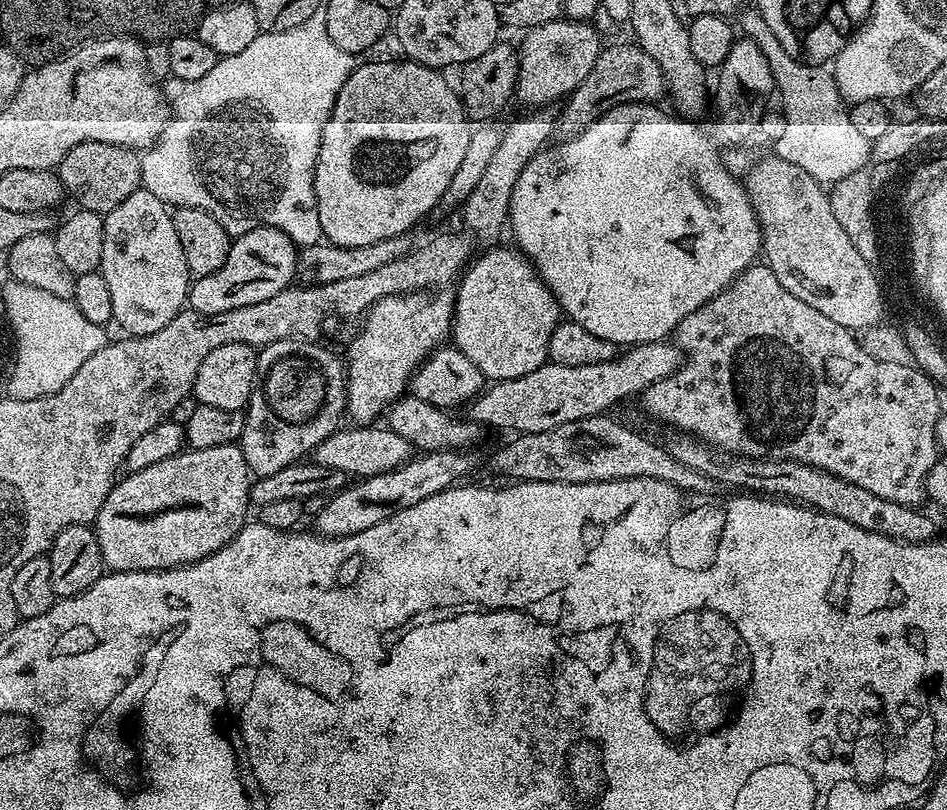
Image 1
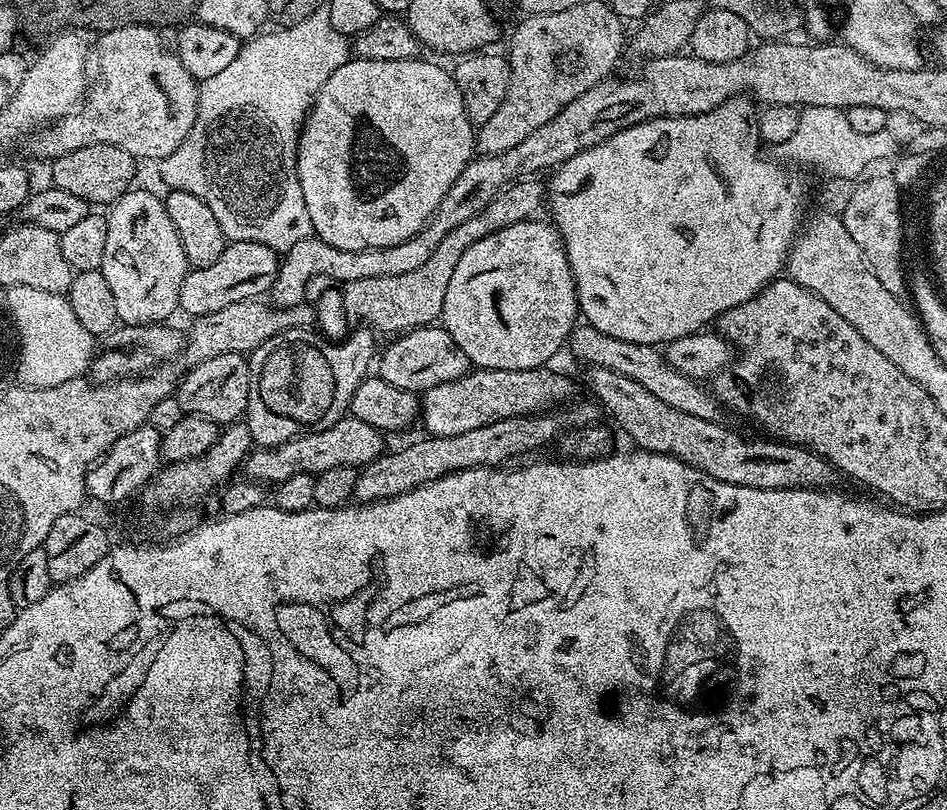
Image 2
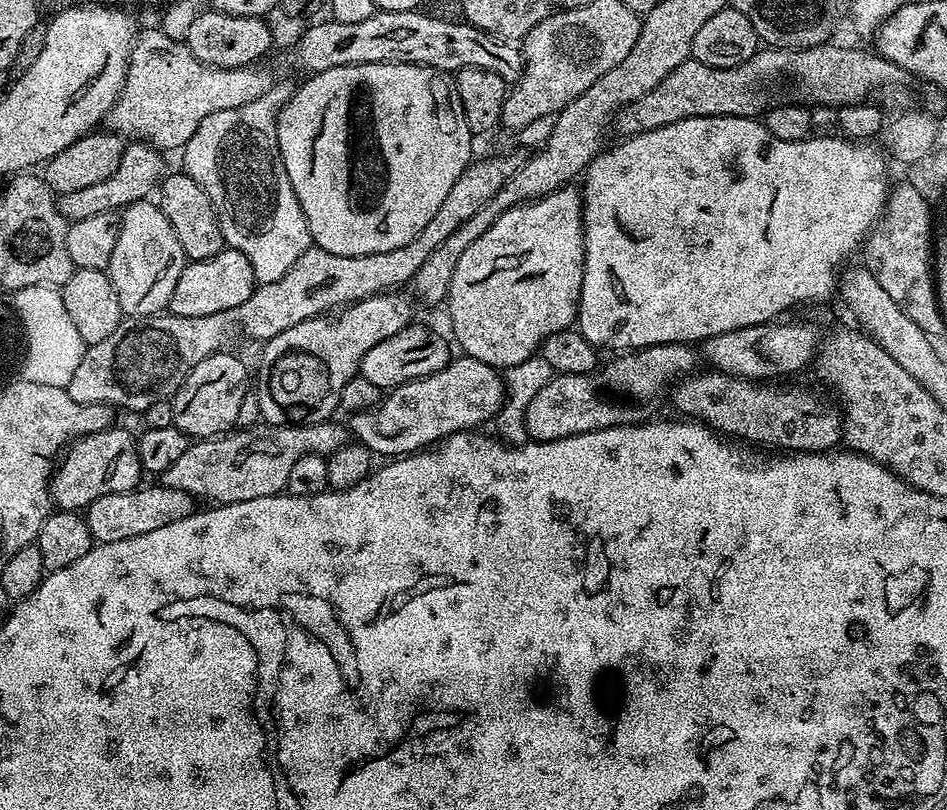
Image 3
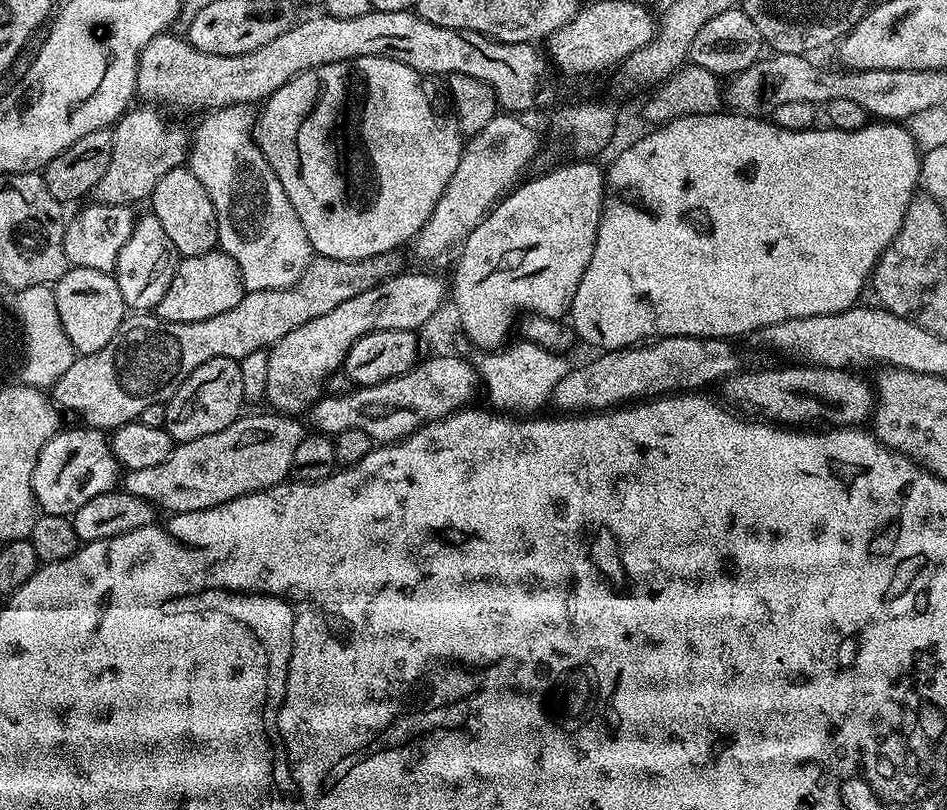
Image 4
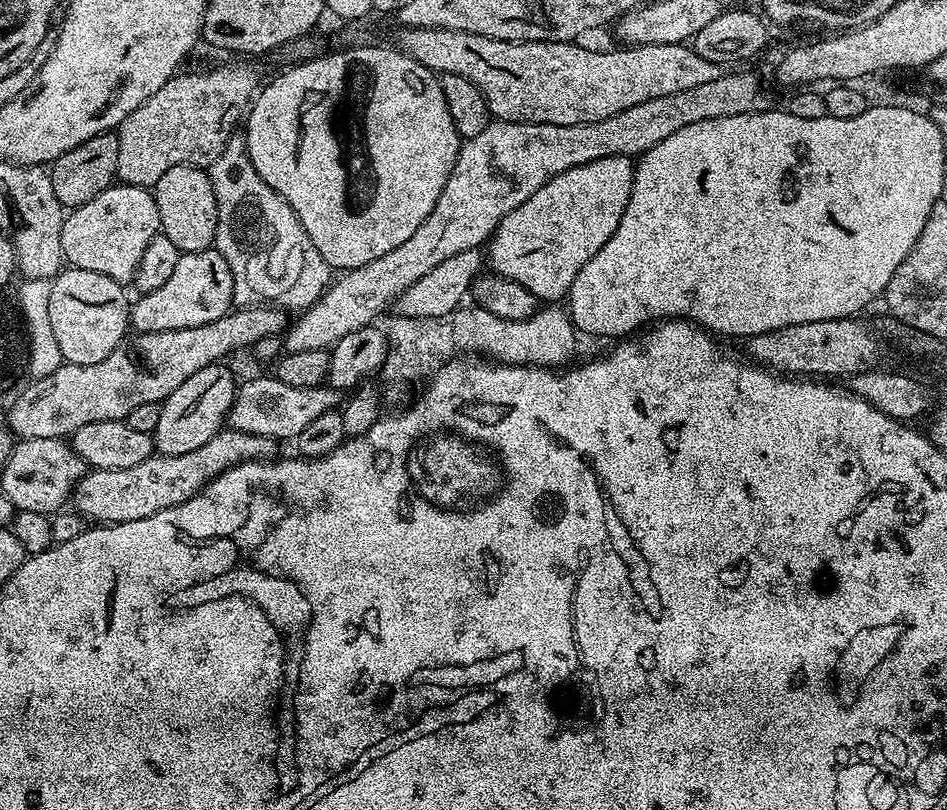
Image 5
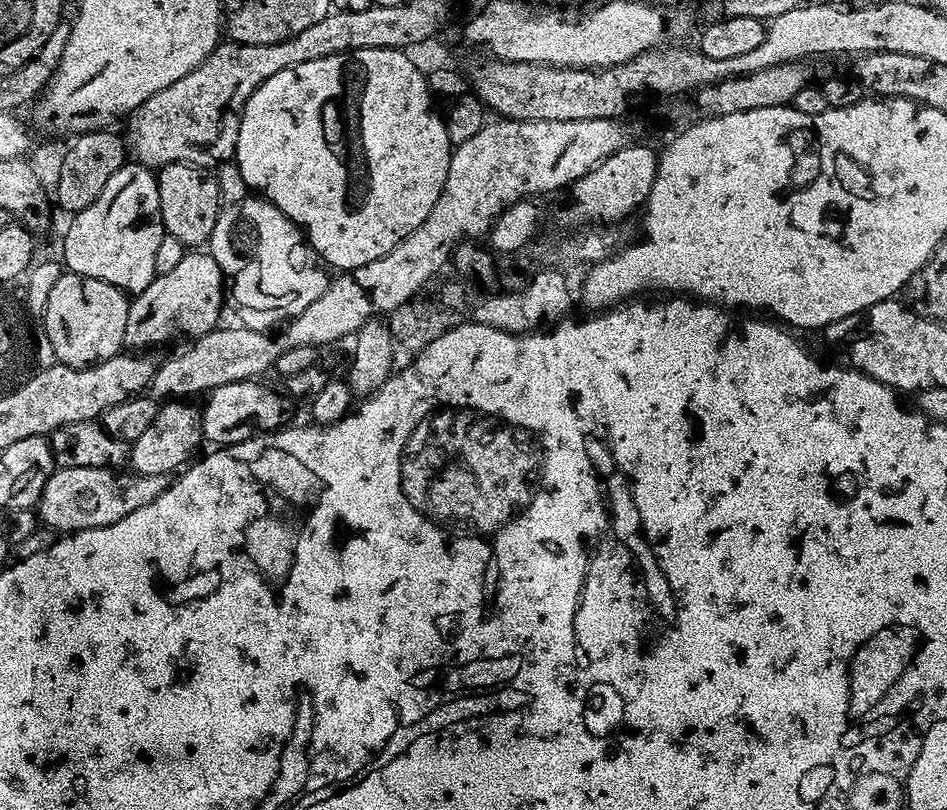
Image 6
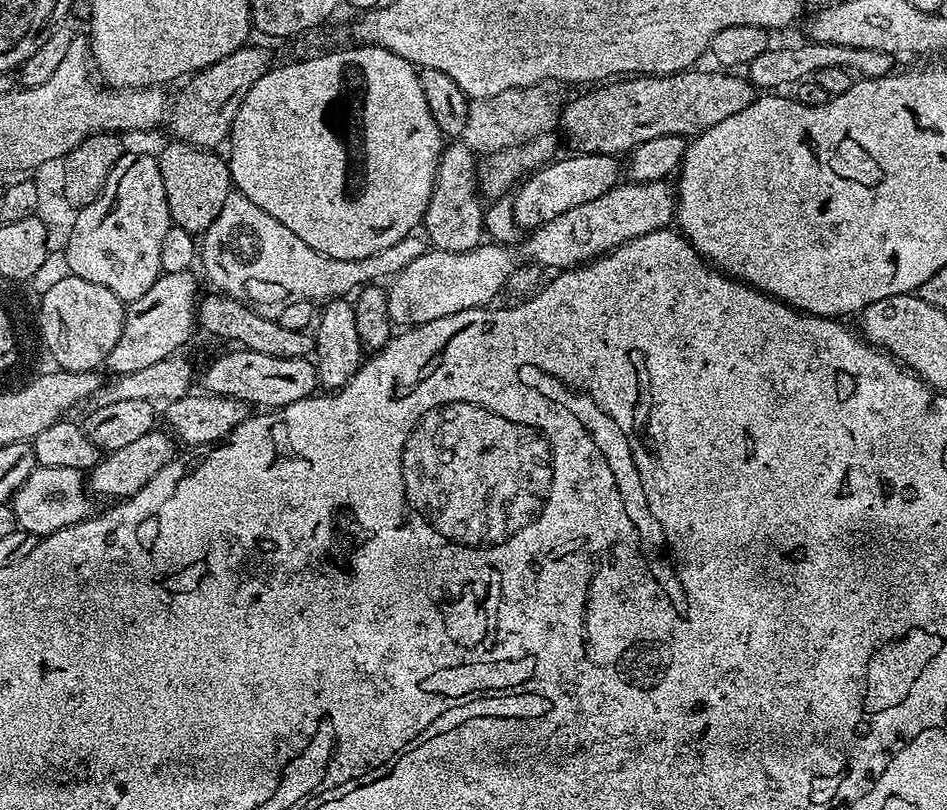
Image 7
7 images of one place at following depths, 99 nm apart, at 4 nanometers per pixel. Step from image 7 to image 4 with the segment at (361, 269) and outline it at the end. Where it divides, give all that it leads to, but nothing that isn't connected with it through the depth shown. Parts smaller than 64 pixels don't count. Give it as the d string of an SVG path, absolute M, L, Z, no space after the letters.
M229 106L207 114L208 118L194 134L190 148L190 167L194 178L206 186L210 202L214 202L214 210L218 214L219 247L230 254L234 262L238 262L238 270L247 291L291 288L300 281L312 263L314 253L310 238L306 238L306 230L302 230L302 222L298 222L298 214L294 214L294 206L290 206L290 198L286 198L286 190L282 190L282 182L278 182L278 174L274 174L270 162L266 162L260 145L256 143L257 113Z

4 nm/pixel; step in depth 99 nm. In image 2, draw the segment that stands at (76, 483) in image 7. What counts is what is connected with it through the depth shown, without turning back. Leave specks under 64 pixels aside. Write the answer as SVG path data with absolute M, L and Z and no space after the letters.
M346 414L338 422L334 422L334 426L326 426L326 430L305 432L303 436L295 436L290 442L276 448L257 447L244 461L242 472L249 481L275 486L294 474L319 474L333 470L334 467L360 470L373 464L381 456L385 451L384 440L385 437L374 426Z

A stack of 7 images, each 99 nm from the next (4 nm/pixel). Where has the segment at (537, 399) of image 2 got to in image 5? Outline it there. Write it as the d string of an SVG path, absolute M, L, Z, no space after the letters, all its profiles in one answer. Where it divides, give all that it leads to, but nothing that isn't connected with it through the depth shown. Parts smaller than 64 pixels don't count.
M275 375L256 376L253 380L248 380L239 385L236 390L236 397L228 411L226 421L227 427L233 432L245 432L246 434L258 434L266 436L273 442L281 442L280 440L295 441L298 434L302 434L302 430L306 430L306 426L310 426L310 422L314 422L314 418L318 418L323 412L331 412L337 407L336 396L337 389L327 386L318 388L303 388L302 386L286 386L286 382L276 379Z

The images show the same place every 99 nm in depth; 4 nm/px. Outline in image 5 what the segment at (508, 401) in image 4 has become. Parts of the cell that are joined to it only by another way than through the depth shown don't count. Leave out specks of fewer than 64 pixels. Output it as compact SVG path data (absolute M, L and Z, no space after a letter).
M464 306L452 314L449 324L456 349L461 353L472 352L471 355L483 356L497 363L555 369L571 361L569 359L578 339L569 313L565 309L558 308L561 307L544 306L537 309L530 319L510 321L498 318L477 306Z

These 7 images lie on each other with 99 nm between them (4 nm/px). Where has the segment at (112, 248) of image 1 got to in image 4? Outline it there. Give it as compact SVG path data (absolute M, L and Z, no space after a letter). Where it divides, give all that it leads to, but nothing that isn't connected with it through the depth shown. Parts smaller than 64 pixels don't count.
M151 214L141 215L126 246L120 251L114 273L118 290L122 290L125 309L140 314L155 310L158 302L162 302L162 294L166 294L166 286L170 286L170 278L174 278L177 263L176 247L170 242L166 230L162 230L162 222Z

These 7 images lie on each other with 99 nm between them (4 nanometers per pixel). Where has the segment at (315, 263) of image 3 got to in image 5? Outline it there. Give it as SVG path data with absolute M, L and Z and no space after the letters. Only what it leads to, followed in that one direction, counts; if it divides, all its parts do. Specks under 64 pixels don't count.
M252 306L256 308L237 307L227 312L222 318L210 322L206 326L190 326L186 330L162 330L161 332L136 332L129 335L102 362L94 362L90 366L81 364L61 363L58 370L49 376L41 376L33 380L24 389L24 393L12 404L12 409L6 412L8 427L12 429L13 437L20 440L34 438L70 438L90 422L110 422L111 420L127 421L130 410L143 406L146 402L160 404L190 374L198 374L206 366L223 361L224 356L231 352L240 352L243 348L251 349L262 338L280 336L285 331L284 316L276 306Z

